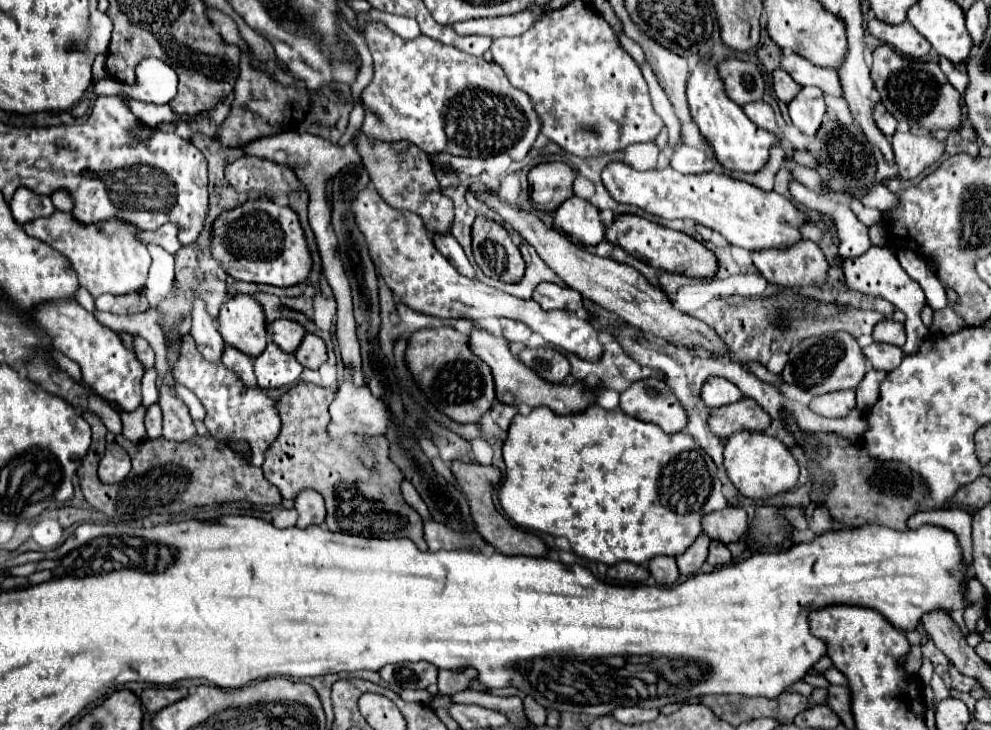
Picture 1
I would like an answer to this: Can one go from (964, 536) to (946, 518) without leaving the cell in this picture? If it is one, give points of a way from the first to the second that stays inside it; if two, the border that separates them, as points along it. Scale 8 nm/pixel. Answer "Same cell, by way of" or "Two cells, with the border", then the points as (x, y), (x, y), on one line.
Same cell, by way of (961, 522)

